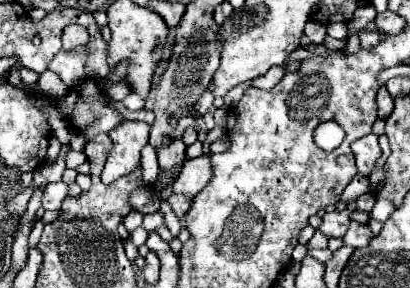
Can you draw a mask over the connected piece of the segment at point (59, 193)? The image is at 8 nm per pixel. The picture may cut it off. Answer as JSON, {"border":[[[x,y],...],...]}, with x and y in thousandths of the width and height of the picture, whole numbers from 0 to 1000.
{"border":[[[154,632],[120,639],[120,646],[110,646],[110,660],[105,660],[100,715],[105,715],[110,729],[144,729],[149,708],[154,708],[154,688],[163,688],[163,639],[154,639]]]}

